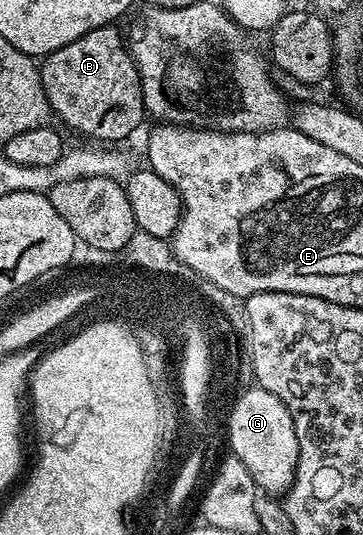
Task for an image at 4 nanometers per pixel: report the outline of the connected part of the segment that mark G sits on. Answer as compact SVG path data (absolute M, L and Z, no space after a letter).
M257 386L247 387L233 401L228 429L228 448L229 444L229 451L237 460L244 462L244 466L248 466L255 485L263 493L285 494L293 487L294 475L298 470L298 439L296 438L296 430L290 412L282 405L280 398L276 398L268 390Z

